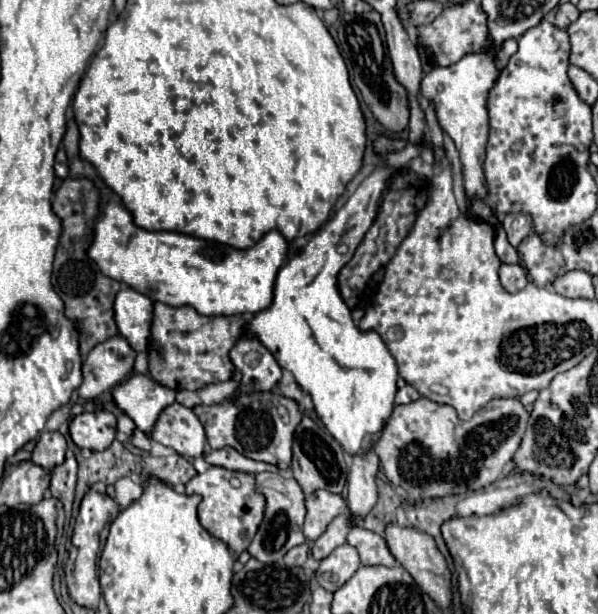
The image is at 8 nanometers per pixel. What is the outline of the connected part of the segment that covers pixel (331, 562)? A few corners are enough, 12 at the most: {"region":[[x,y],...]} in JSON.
{"region":[[353,546],[321,560],[315,578],[325,590],[345,584],[359,568]]}

